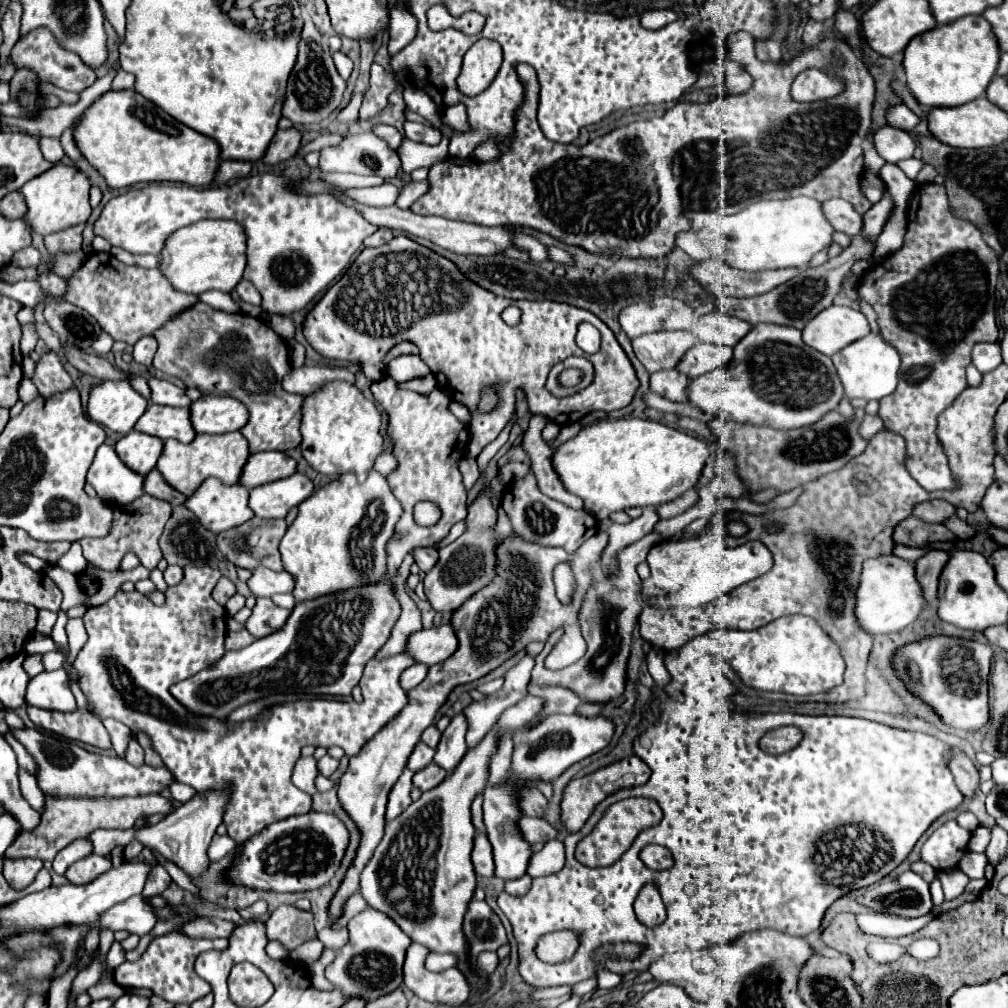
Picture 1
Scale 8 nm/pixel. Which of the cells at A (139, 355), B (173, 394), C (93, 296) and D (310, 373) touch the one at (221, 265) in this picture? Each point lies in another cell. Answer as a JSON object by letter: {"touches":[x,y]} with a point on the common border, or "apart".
{"A":"apart","B":"apart","C":{"touches":[173,286]},"D":"apart"}

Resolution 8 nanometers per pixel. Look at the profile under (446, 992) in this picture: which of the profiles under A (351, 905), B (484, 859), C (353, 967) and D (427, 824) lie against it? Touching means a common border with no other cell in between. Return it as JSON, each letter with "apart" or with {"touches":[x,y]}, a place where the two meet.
{"A":"apart","B":"apart","C":{"touches":[403,963]},"D":{"touches":[465,977]}}

